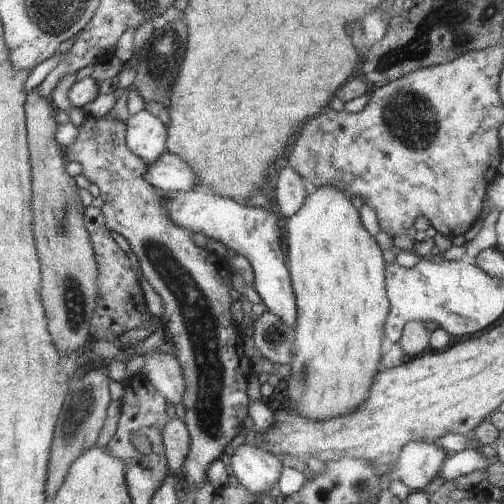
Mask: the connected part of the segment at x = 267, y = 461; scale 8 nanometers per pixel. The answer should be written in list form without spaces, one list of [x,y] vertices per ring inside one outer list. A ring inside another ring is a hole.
[[[245,442],[232,452],[230,466],[238,480],[255,495],[270,495],[284,468],[280,457],[260,444]]]

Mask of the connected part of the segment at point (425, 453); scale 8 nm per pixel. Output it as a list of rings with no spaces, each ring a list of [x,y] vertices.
[[[412,441],[400,451],[394,476],[410,491],[422,491],[432,478],[440,475],[443,462],[448,457],[439,446],[426,441]]]

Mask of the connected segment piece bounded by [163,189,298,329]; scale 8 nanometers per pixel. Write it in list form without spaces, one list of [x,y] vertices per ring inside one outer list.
[[[206,189],[171,191],[163,202],[168,218],[176,226],[202,232],[208,239],[223,242],[233,254],[241,254],[250,262],[255,274],[253,287],[268,311],[274,313],[287,327],[296,326],[297,304],[291,276],[282,248],[280,217],[270,207],[263,208],[244,204],[216,195]]]

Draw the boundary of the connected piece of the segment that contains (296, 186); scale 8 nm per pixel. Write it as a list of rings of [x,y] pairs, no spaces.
[[[290,166],[283,168],[276,184],[276,202],[281,212],[287,218],[296,214],[307,196],[302,177]]]

